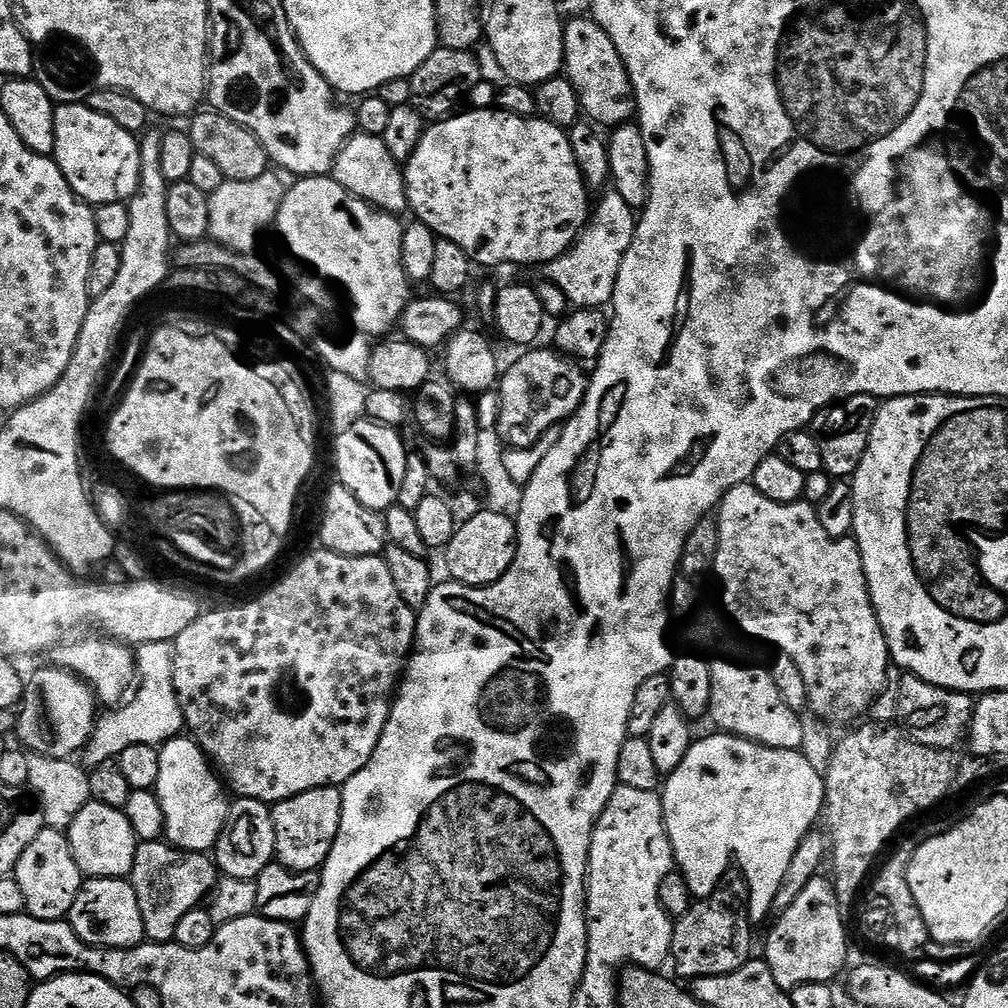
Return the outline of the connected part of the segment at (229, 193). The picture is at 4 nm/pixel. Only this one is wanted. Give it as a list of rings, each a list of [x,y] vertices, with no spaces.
[[[275,171],[263,172],[258,178],[250,178],[250,182],[225,180],[218,190],[214,190],[208,198],[210,208],[210,226],[208,236],[223,248],[235,252],[255,253],[264,236],[264,231],[271,229],[276,223],[276,214],[284,200],[286,184],[283,184]]]

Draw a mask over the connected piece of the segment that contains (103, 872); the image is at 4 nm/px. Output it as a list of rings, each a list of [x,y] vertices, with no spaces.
[[[92,800],[82,806],[82,810],[78,810],[78,818],[74,818],[74,822],[66,829],[66,835],[74,854],[74,862],[78,862],[85,877],[98,880],[131,877],[138,841],[134,826],[130,826],[130,818],[126,818],[123,810],[114,806],[102,806],[102,802]]]

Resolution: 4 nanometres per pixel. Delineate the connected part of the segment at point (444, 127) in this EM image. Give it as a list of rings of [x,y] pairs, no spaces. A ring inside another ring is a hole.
[[[496,106],[472,108],[467,111],[457,111],[447,118],[440,118],[429,123],[424,129],[414,154],[403,165],[404,185],[406,186],[411,215],[416,215],[413,217],[419,223],[430,226],[430,230],[437,238],[454,242],[454,246],[462,246],[462,250],[466,250],[468,257],[477,265],[491,266],[498,263],[518,263],[525,266],[531,266],[531,264],[543,266],[551,260],[563,256],[576,243],[590,219],[590,202],[588,206],[590,192],[584,185],[584,179],[578,170],[578,164],[574,162],[574,150],[570,146],[568,132],[540,119],[537,115],[519,116],[518,114],[501,111]]]

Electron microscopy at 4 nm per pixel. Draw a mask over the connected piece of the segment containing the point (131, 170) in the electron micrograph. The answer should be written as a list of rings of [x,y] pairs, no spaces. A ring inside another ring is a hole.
[[[87,103],[82,104],[61,104],[57,107],[54,114],[54,159],[56,164],[62,170],[62,174],[66,178],[66,182],[70,182],[73,192],[85,204],[93,206],[98,204],[109,204],[110,202],[118,202],[119,204],[131,201],[132,195],[138,190],[138,182],[140,181],[140,140],[135,135],[126,130],[122,130],[122,126],[118,126],[111,118],[106,118],[106,114],[98,114],[94,110],[88,108]]]

